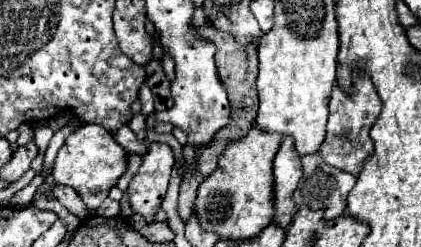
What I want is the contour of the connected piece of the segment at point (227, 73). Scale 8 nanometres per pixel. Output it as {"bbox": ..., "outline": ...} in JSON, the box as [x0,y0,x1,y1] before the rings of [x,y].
{"bbox":[195,26,257,176],"outline":[[[203,26],[199,28],[199,32],[195,34],[197,38],[201,40],[207,40],[207,42],[213,42],[217,52],[215,52],[215,64],[217,64],[217,74],[219,74],[219,80],[221,84],[225,86],[227,94],[229,94],[229,104],[231,104],[231,122],[221,128],[209,146],[205,148],[199,148],[197,154],[195,154],[195,162],[197,162],[197,170],[203,174],[203,176],[209,176],[215,168],[217,168],[217,160],[223,152],[223,148],[231,142],[231,138],[241,138],[247,134],[247,130],[253,126],[255,122],[255,116],[257,116],[257,90],[255,90],[255,78],[257,78],[257,50],[255,46],[243,50],[237,46],[237,42],[233,40],[233,36],[227,36],[227,32],[219,32],[217,28],[211,28],[211,26]]]}

